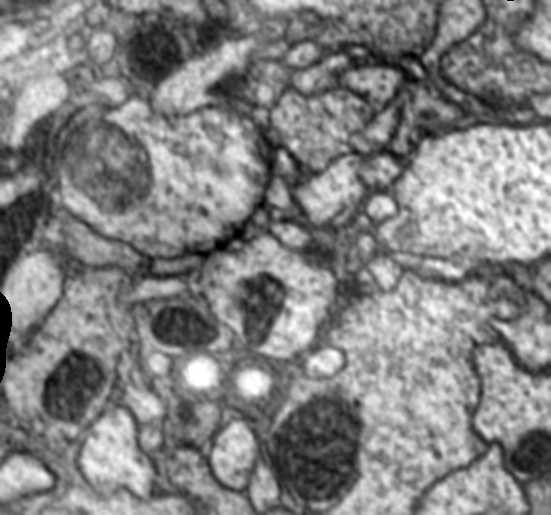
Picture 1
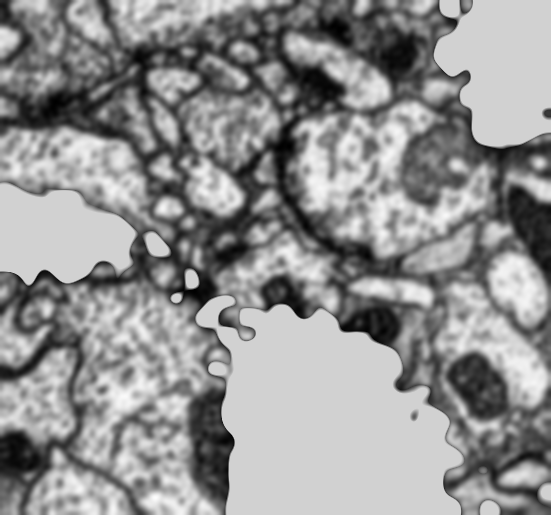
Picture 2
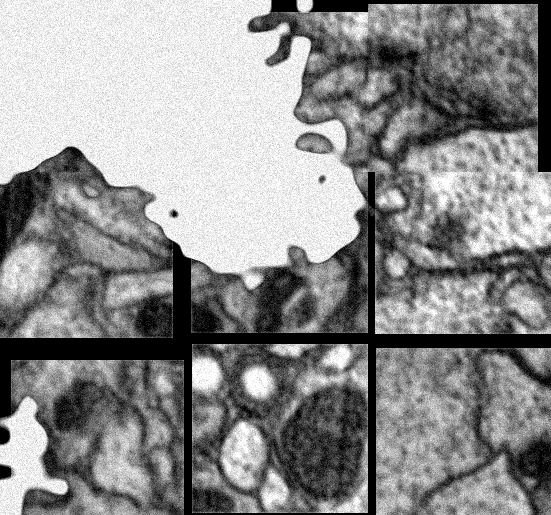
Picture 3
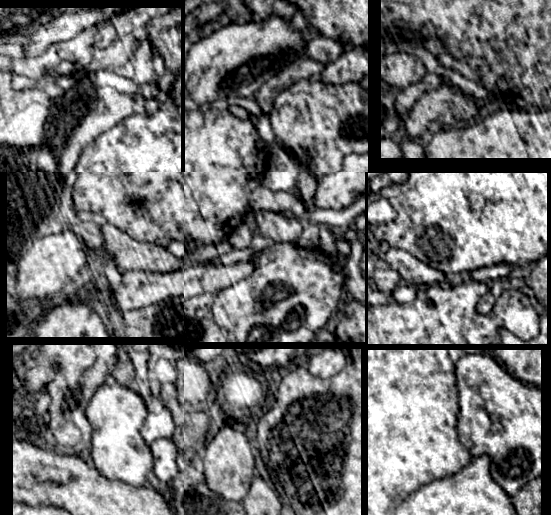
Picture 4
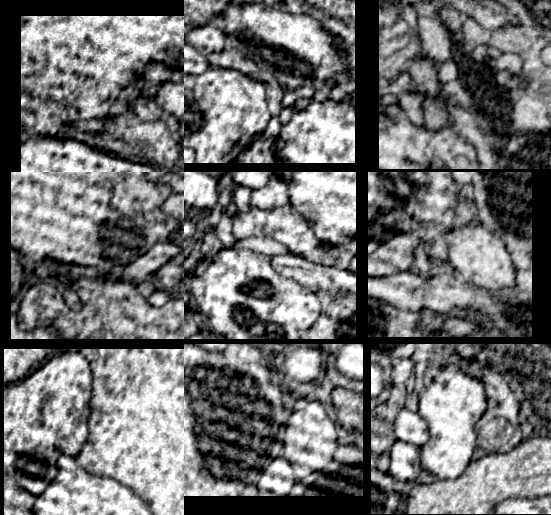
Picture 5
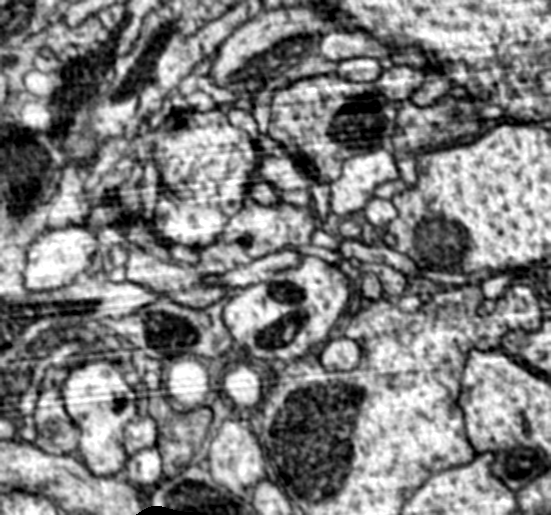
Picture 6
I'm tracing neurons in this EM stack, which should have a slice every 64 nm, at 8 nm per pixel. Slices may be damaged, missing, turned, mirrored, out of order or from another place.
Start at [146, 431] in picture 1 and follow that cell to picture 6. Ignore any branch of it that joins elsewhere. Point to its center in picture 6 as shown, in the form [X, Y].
[145, 468]

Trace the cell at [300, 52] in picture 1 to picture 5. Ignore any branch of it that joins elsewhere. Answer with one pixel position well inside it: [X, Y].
[207, 38]

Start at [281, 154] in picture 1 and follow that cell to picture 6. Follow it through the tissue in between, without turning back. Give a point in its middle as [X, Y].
[283, 172]

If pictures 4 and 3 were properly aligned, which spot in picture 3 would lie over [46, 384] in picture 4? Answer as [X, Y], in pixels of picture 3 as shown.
[44, 398]

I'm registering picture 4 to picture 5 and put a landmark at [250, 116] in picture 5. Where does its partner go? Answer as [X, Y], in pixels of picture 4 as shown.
[289, 125]

